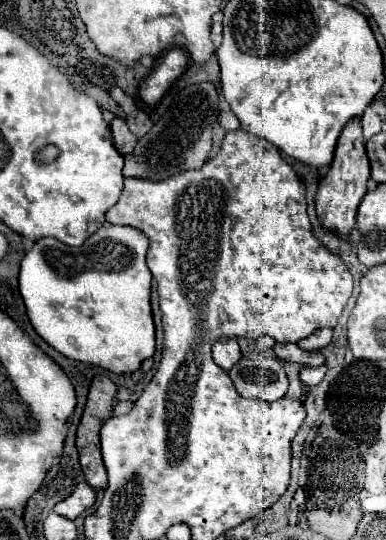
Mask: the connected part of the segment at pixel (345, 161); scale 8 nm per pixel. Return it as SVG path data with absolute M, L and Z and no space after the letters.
M351 119L351 123L347 123L347 127L341 131L329 171L319 181L319 191L317 191L315 203L317 203L317 215L325 229L333 229L343 237L347 237L351 233L355 215L357 215L357 207L359 207L363 195L367 193L367 179L369 179L369 159L367 159L365 141L361 135L361 121Z

